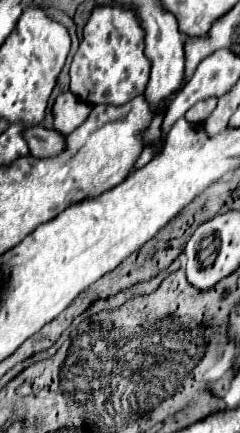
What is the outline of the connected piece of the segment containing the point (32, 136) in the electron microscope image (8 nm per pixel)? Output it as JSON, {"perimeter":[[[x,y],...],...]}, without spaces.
{"perimeter":[[[43,126],[25,130],[25,138],[29,144],[31,156],[37,156],[37,158],[57,156],[57,152],[65,150],[65,138],[53,130],[45,130]]]}

